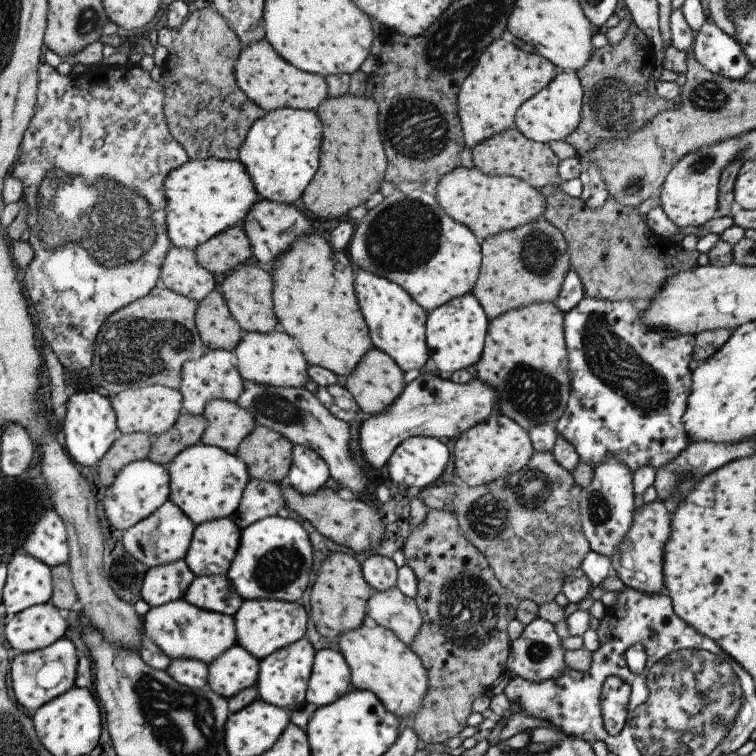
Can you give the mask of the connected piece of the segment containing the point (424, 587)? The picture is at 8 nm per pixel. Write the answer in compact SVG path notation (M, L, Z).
M449 508L447 511L429 509L423 521L413 528L413 530L411 530L407 535L401 551L404 556L405 565L413 571L416 578L416 593L412 599L415 601L419 614L422 616L422 624L418 628L417 634L413 637L413 640L410 642L408 647L413 651L415 656L419 657L419 660L425 667L426 677L428 678L428 683L426 684L426 695L422 698L422 704L413 718L413 732L424 744L435 744L435 742L444 743L447 739L457 736L457 734L459 734L459 732L461 732L465 727L465 719L471 713L471 702L473 702L473 700L478 696L485 694L485 691L488 690L491 683L503 671L505 671L504 666L506 665L508 646L510 642L505 629L507 628L509 620L514 618L514 610L518 603L518 599L510 590L507 590L497 582L497 579L492 573L491 567L487 564L486 558L475 547L473 547L470 542L467 542L467 539L459 530L457 521Z

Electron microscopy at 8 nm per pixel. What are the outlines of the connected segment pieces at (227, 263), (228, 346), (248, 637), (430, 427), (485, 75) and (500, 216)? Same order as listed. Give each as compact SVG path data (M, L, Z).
M241 224L233 225L214 237L208 238L203 244L194 248L195 258L199 266L216 278L221 270L233 268L241 260L253 260L249 252L249 243Z
M213 289L197 305L194 325L203 348L232 350L240 341L243 332L229 314L221 293Z
M269 599L242 601L241 606L232 617L237 644L258 660L294 643L296 640L303 639L307 622L307 614L303 606L295 603L295 601Z
M429 373L404 384L399 398L382 413L370 415L359 425L358 443L365 464L377 471L385 467L394 448L409 437L448 438L453 440L467 429L497 413L497 395L492 386L475 378L465 384L455 384L449 379Z
M507 36L490 42L479 55L471 72L463 79L456 96L464 146L471 150L472 146L482 140L513 128L513 119L519 105L547 86L557 72L557 67L546 58L539 53L519 50Z
M459 165L439 177L433 188L442 211L451 220L466 226L479 241L534 221L546 208L543 195L525 181L510 176L486 175L475 167Z

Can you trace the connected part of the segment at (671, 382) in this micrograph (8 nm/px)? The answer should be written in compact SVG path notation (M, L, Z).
M584 295L567 312L563 313L562 333L568 356L568 372L571 374L571 390L568 392L568 399L565 408L560 417L553 424L559 436L563 437L571 446L574 446L578 454L578 460L587 463L590 466L604 461L607 457L615 457L620 463L623 463L633 474L639 466L652 466L654 470L660 469L660 466L666 465L673 457L676 457L690 439L684 433L681 418L685 412L686 398L690 394L690 376L691 371L687 367L692 360L692 346L694 338L691 335L672 335L669 330L656 331L647 329L640 319L642 313L640 303L631 301L604 301L594 299Z

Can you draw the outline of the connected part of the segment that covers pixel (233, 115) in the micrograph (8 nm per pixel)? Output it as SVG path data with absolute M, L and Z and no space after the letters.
M212 6L197 9L181 23L178 34L168 47L168 55L161 64L161 85L164 90L163 114L172 137L184 148L188 160L213 157L238 160L238 148L249 127L266 111L255 106L235 84L234 64L242 49L237 35Z

